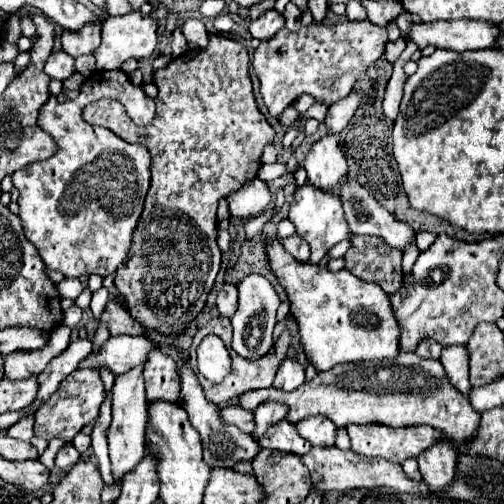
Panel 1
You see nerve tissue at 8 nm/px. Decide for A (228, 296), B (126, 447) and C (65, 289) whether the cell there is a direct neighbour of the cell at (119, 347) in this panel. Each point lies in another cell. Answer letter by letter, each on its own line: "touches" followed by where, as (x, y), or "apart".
A: apart
B: touches (129, 370)
C: apart

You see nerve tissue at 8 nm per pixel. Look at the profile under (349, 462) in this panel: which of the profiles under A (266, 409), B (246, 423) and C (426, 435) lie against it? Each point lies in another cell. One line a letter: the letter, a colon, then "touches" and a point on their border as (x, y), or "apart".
A: apart
B: apart
C: touches (375, 456)

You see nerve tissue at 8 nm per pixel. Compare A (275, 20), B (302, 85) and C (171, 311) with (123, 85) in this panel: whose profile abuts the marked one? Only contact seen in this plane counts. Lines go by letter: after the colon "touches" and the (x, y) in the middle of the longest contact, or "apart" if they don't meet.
A: apart
B: apart
C: touches (130, 142)

